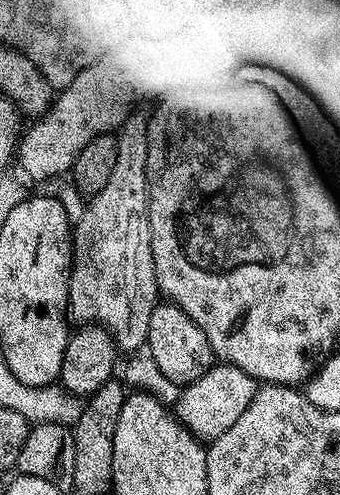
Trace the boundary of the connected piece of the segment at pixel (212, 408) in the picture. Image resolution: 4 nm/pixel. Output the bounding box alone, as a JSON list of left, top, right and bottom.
[173,362,257,441]

